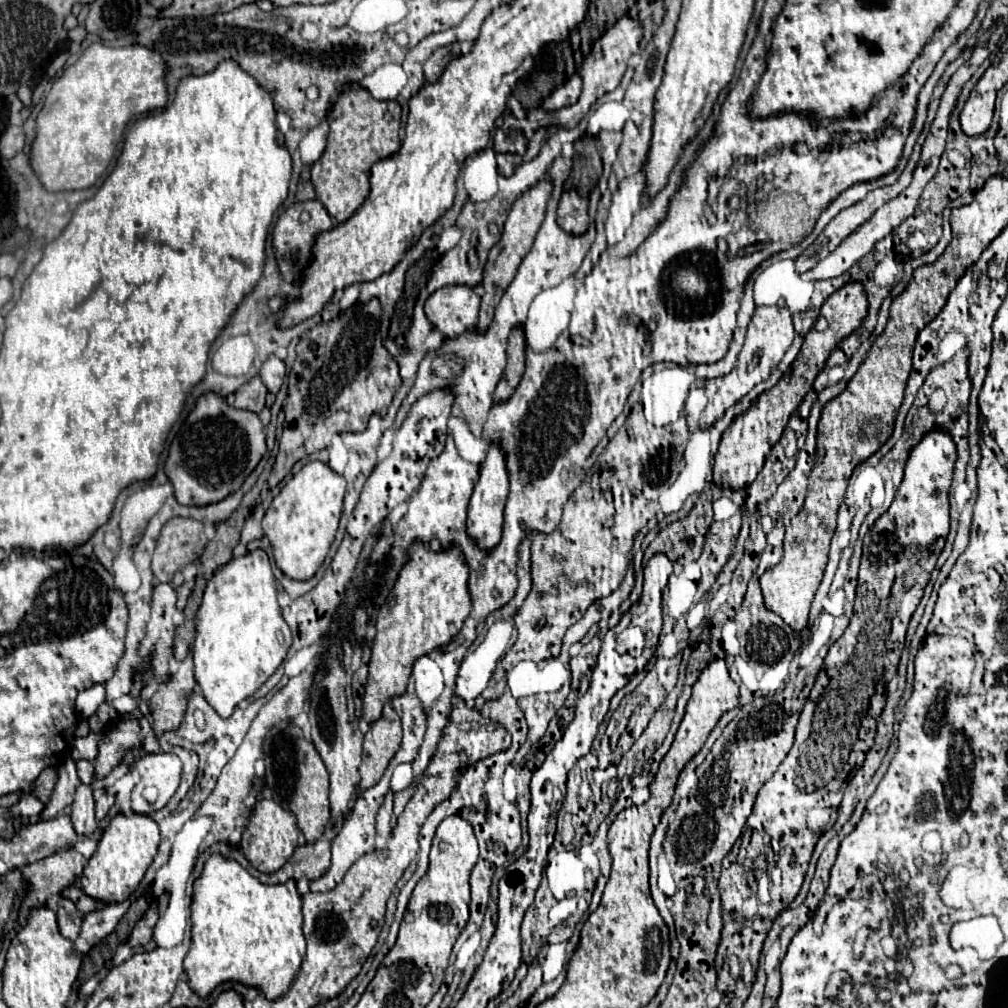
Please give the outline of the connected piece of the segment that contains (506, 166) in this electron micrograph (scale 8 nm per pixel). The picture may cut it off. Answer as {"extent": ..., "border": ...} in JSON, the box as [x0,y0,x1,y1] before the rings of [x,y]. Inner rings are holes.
{"extent":[497,153,515,175],"border":[[[497,153],[497,169],[501,175],[511,175],[515,169],[515,161],[511,153]]]}

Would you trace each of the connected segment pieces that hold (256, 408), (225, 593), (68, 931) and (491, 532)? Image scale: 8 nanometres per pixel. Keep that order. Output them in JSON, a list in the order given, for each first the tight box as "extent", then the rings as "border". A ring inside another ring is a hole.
[{"extent":[233,377,267,413],"border":[[[253,377],[249,379],[245,385],[241,385],[235,391],[235,401],[233,405],[239,409],[247,409],[253,413],[259,413],[265,407],[265,395],[267,395],[267,387],[263,385],[261,377]]]},{"extent":[193,549,291,717],"border":[[[255,549],[243,557],[233,557],[229,563],[221,565],[211,579],[207,581],[203,601],[195,615],[195,641],[193,641],[193,663],[195,663],[195,681],[201,687],[207,703],[221,715],[229,717],[239,701],[251,697],[275,669],[285,659],[291,647],[291,629],[281,617],[281,607],[277,603],[275,577],[269,567],[269,557],[265,551]]]},{"extent":[57,897,81,941],"border":[[[61,897],[59,899],[59,909],[57,909],[57,923],[59,923],[59,931],[63,937],[75,941],[79,931],[81,931],[81,911],[73,905],[73,901]]]},{"extent":[467,443,509,549],"border":[[[491,443],[487,449],[487,457],[481,463],[481,475],[475,483],[471,503],[469,503],[469,517],[467,517],[467,533],[475,539],[475,543],[481,549],[495,547],[501,539],[501,527],[503,527],[503,507],[509,493],[509,473],[505,465],[505,453],[497,443]]]}]

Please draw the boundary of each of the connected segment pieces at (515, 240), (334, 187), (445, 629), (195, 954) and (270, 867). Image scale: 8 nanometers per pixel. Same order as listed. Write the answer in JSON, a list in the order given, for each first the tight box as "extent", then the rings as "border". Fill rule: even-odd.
[{"extent":[475,179,551,333],"border":[[[541,179],[535,187],[531,187],[529,191],[525,191],[525,195],[521,195],[511,211],[509,211],[509,217],[503,225],[503,231],[501,231],[501,239],[499,243],[493,245],[493,249],[489,251],[489,257],[487,257],[487,265],[483,269],[483,279],[481,279],[481,287],[485,289],[485,293],[481,295],[481,309],[479,309],[479,321],[475,325],[475,331],[477,333],[485,333],[487,327],[491,325],[493,321],[493,311],[501,299],[501,295],[505,293],[505,287],[509,287],[509,283],[513,281],[515,273],[517,273],[517,267],[521,265],[523,257],[529,253],[529,247],[533,245],[533,239],[541,227],[541,221],[545,219],[545,207],[547,207],[547,201],[549,201],[549,195],[551,195],[551,183],[549,179]]]},{"extent":[311,85,401,221],"border":[[[345,85],[343,93],[333,101],[329,113],[329,135],[323,155],[311,167],[311,183],[317,199],[323,203],[331,219],[347,221],[369,195],[369,169],[375,161],[399,151],[401,107],[397,101],[379,101],[365,87]]]},{"extent":[363,541,471,723],"border":[[[423,541],[409,545],[407,563],[401,567],[393,587],[393,605],[383,605],[377,615],[377,635],[371,647],[369,679],[363,697],[363,717],[369,723],[381,715],[387,699],[405,693],[415,661],[449,643],[459,633],[471,611],[467,579],[469,567],[459,545],[437,551]]]},{"extent":[183,853,305,999],"border":[[[213,853],[205,861],[203,873],[193,883],[191,947],[183,959],[189,987],[199,997],[207,997],[223,981],[241,981],[245,985],[259,987],[267,999],[281,997],[291,987],[305,957],[305,937],[301,931],[301,923],[301,895],[297,893],[293,879],[277,885],[265,885],[249,875],[249,871],[235,859]]]},{"extent":[241,799,299,873],"border":[[[257,799],[255,809],[249,817],[249,825],[245,827],[241,839],[241,851],[253,863],[253,867],[257,867],[263,873],[277,871],[293,855],[297,843],[299,843],[299,829],[295,815],[279,807],[273,799]]]}]

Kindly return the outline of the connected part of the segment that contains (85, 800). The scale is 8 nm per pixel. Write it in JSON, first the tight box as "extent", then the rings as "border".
{"extent":[71,785,97,835],"border":[[[79,785],[77,787],[77,795],[75,801],[71,805],[71,821],[73,821],[73,829],[79,835],[89,835],[97,829],[95,825],[95,811],[93,811],[95,803],[93,803],[93,793],[89,785]]]}

